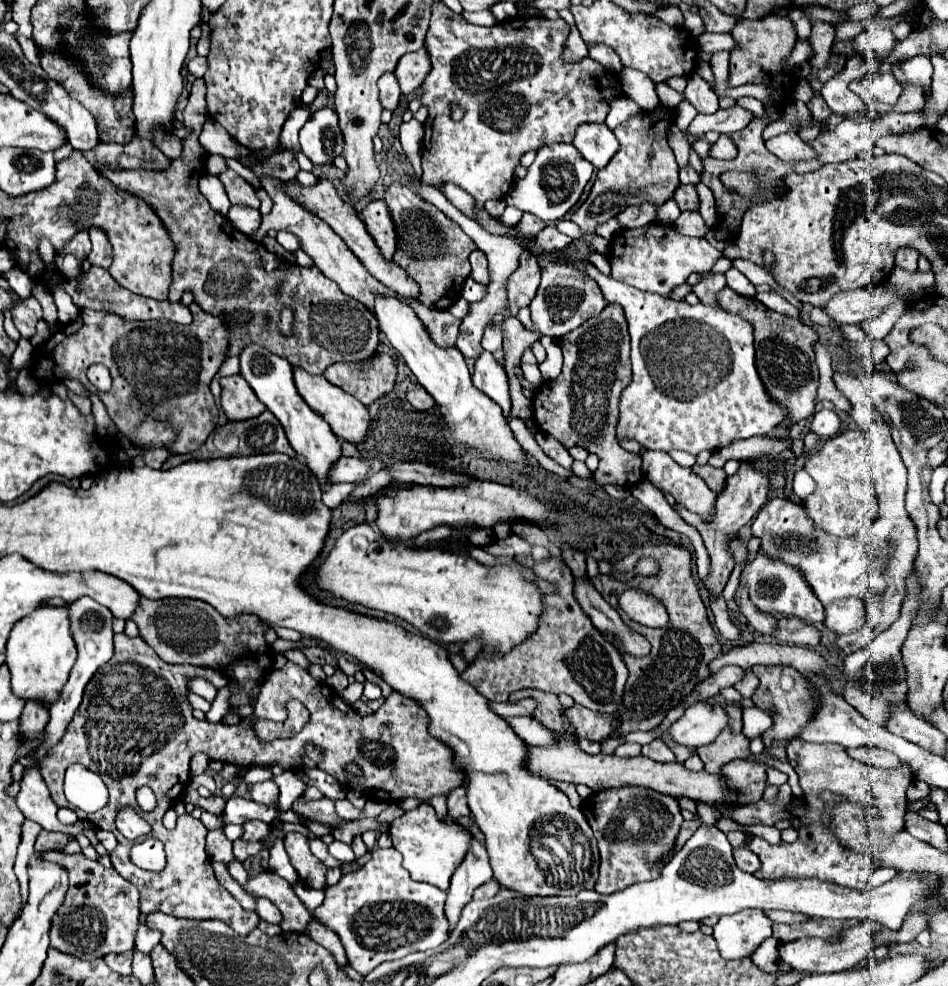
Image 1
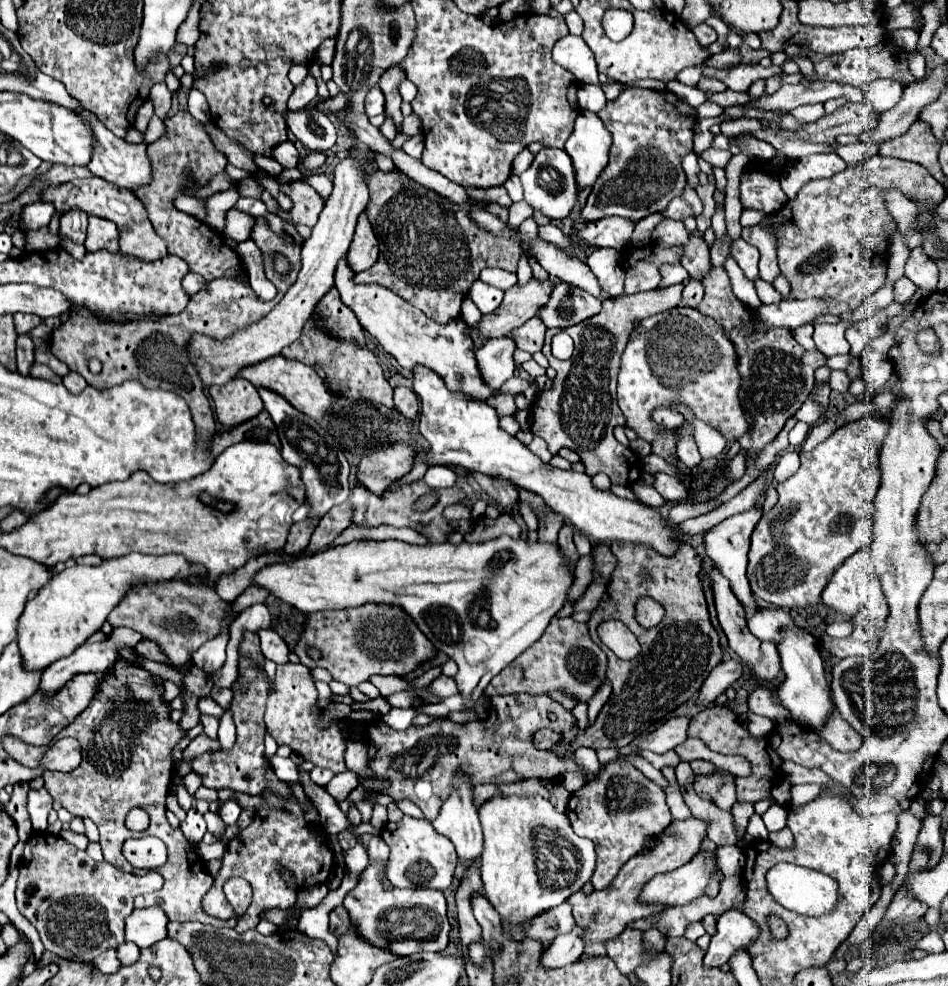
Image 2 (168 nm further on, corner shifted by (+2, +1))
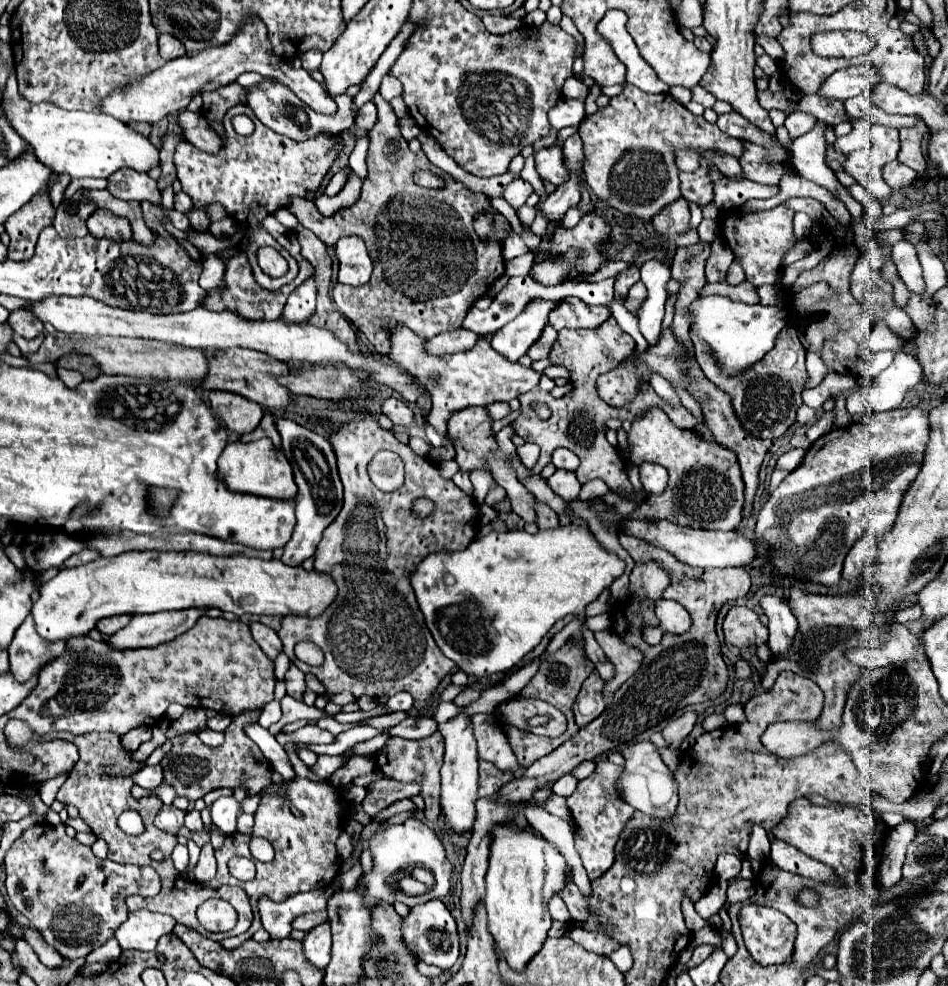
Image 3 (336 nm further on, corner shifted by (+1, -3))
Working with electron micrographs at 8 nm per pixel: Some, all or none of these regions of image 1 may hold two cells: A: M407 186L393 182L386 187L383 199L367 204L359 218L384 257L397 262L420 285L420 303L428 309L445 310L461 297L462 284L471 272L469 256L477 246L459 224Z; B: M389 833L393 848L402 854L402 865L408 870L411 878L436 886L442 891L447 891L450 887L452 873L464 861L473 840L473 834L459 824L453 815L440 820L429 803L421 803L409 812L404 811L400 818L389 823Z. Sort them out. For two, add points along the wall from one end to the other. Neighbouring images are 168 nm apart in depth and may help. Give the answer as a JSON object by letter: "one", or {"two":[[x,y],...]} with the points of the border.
{"A":{"two":[[383,199],[387,205],[388,213],[391,216],[396,232],[396,246],[392,258]]},"B":"one"}

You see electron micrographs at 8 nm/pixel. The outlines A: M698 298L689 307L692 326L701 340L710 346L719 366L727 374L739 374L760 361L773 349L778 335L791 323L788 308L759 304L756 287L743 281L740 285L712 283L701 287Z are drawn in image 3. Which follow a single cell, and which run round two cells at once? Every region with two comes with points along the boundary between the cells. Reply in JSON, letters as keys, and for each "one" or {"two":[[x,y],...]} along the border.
{"A":{"two":[[699,296],[717,293],[735,301],[758,304]]}}

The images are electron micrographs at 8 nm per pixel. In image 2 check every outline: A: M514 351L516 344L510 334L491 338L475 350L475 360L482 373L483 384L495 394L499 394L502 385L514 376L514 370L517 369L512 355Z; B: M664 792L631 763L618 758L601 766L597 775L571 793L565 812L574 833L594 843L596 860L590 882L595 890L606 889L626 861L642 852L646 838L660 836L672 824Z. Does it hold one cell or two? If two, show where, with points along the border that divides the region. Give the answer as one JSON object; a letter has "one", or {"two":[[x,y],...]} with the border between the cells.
{"A":"one","B":"one"}

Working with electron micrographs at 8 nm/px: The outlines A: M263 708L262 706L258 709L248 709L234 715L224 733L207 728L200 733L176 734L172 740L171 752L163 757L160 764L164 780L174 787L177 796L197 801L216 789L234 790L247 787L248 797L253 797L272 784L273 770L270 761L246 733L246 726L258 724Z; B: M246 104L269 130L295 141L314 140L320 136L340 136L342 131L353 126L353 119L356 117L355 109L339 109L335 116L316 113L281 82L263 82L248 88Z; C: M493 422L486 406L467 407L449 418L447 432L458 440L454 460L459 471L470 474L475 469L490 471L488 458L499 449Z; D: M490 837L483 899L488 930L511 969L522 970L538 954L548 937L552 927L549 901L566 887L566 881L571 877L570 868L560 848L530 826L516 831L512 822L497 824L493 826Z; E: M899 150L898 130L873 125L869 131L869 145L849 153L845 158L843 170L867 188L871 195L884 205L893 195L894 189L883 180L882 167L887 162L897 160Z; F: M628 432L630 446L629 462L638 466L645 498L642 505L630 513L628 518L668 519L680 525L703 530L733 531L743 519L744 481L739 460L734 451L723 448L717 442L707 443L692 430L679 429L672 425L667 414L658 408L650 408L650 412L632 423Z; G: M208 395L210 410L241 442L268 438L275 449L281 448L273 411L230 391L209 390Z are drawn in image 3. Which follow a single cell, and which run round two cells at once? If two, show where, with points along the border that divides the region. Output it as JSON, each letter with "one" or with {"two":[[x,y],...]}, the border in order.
{"A":{"two":[[196,733],[205,744],[211,747],[218,746],[223,741],[224,733]]},"B":"one","C":"one","D":"one","E":"one","F":{"two":[[638,466],[642,462],[655,462],[667,472],[666,489],[658,495],[645,496]]},"G":{"two":[[265,410],[258,425],[238,437]]}}

